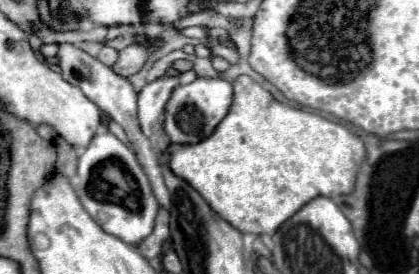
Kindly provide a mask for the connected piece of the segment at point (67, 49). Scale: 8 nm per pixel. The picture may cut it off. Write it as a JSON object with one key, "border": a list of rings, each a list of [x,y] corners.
{"border":[[[61,43],[59,49],[57,49],[55,59],[57,59],[57,65],[59,65],[59,69],[61,69],[61,71],[59,71],[61,77],[63,77],[67,83],[71,83],[71,85],[83,89],[83,93],[85,93],[103,113],[107,113],[109,119],[117,121],[117,123],[125,129],[127,139],[129,139],[129,143],[131,143],[131,147],[133,147],[133,151],[135,151],[135,155],[137,155],[137,161],[139,161],[139,165],[143,167],[143,171],[147,173],[147,177],[149,177],[149,181],[151,181],[151,189],[153,189],[153,193],[155,193],[159,205],[169,211],[169,207],[171,207],[171,197],[169,197],[169,191],[167,191],[167,187],[165,187],[165,183],[163,183],[163,175],[161,175],[161,167],[159,167],[157,153],[153,153],[151,141],[141,133],[141,127],[139,127],[139,121],[137,121],[137,93],[133,91],[131,83],[129,83],[127,79],[123,79],[121,75],[115,75],[115,71],[111,71],[111,67],[103,65],[101,61],[97,61],[95,57],[91,57],[89,53],[85,53],[81,47],[71,45],[71,43]]]}

